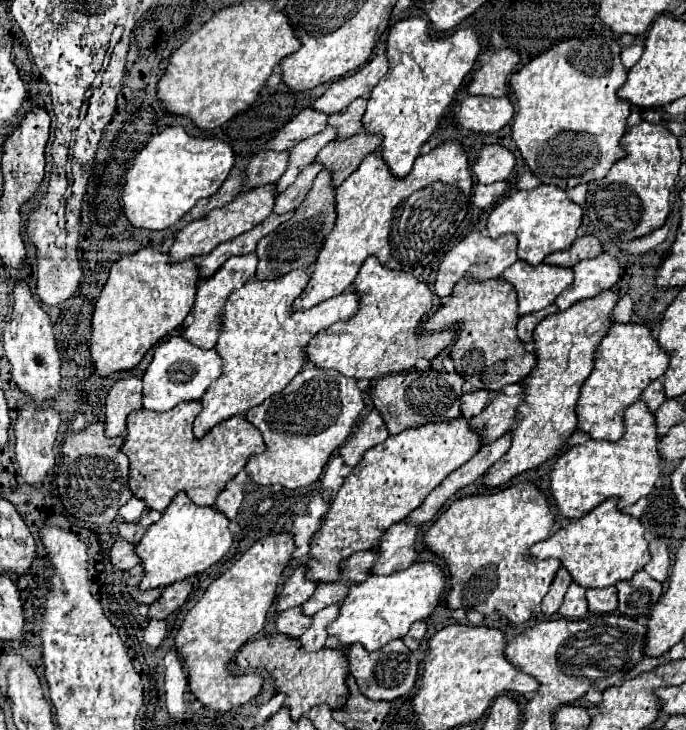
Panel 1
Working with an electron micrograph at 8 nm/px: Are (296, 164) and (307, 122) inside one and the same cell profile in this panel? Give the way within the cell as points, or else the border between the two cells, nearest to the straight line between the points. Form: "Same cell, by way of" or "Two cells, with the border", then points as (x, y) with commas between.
Two cells, with the border (290, 151), (302, 140), (307, 140), (310, 136), (315, 136), (318, 132), (322, 132), (328, 125)

